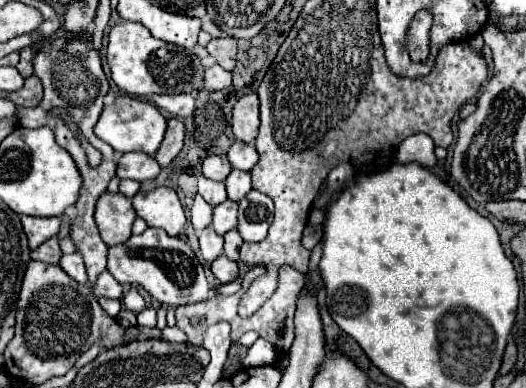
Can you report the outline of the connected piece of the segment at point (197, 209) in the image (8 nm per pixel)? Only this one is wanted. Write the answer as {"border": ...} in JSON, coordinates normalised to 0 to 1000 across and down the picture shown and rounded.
{"border":[[[376,500],[361,536],[361,557],[365,557],[365,582],[373,593],[384,593],[384,588],[399,582],[399,572],[403,572],[403,531]]]}

